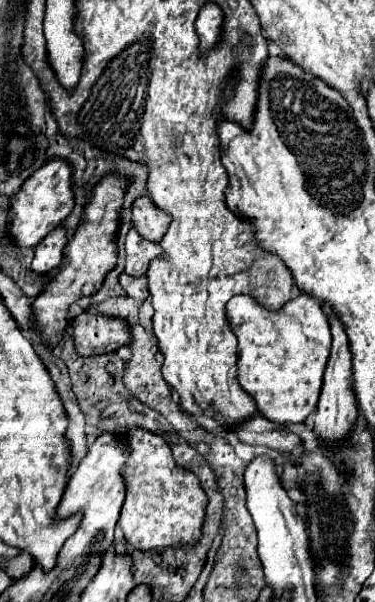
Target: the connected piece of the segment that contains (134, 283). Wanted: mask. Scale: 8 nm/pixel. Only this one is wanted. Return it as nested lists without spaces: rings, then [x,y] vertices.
[[[127,273],[119,275],[119,285],[125,289],[125,293],[137,301],[143,301],[149,297],[147,291],[147,279],[145,277],[129,277]]]

